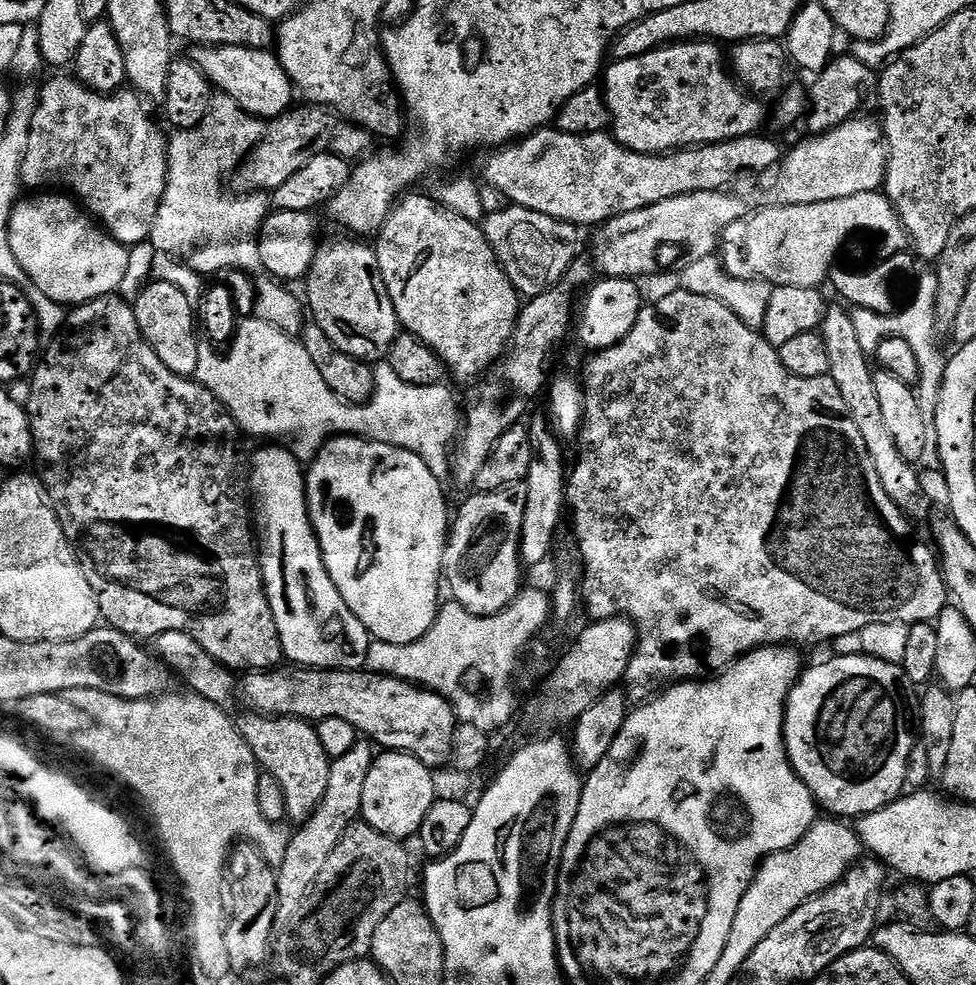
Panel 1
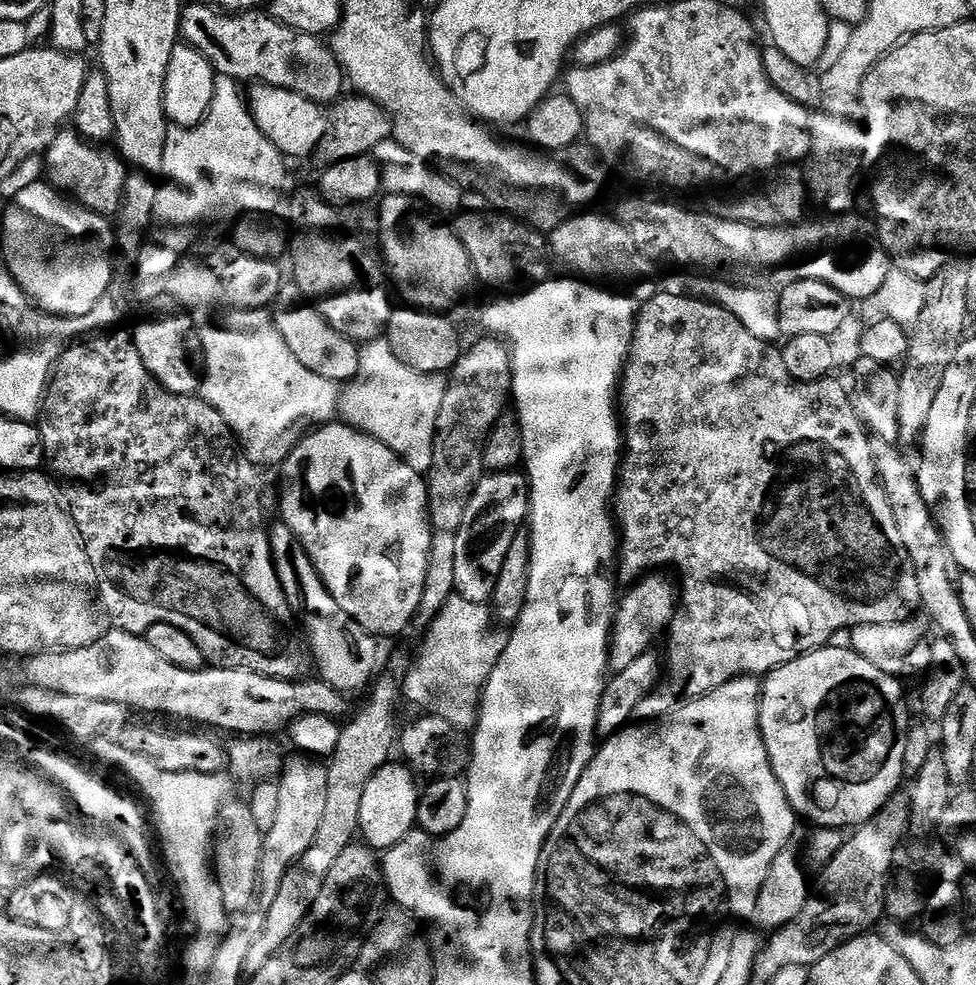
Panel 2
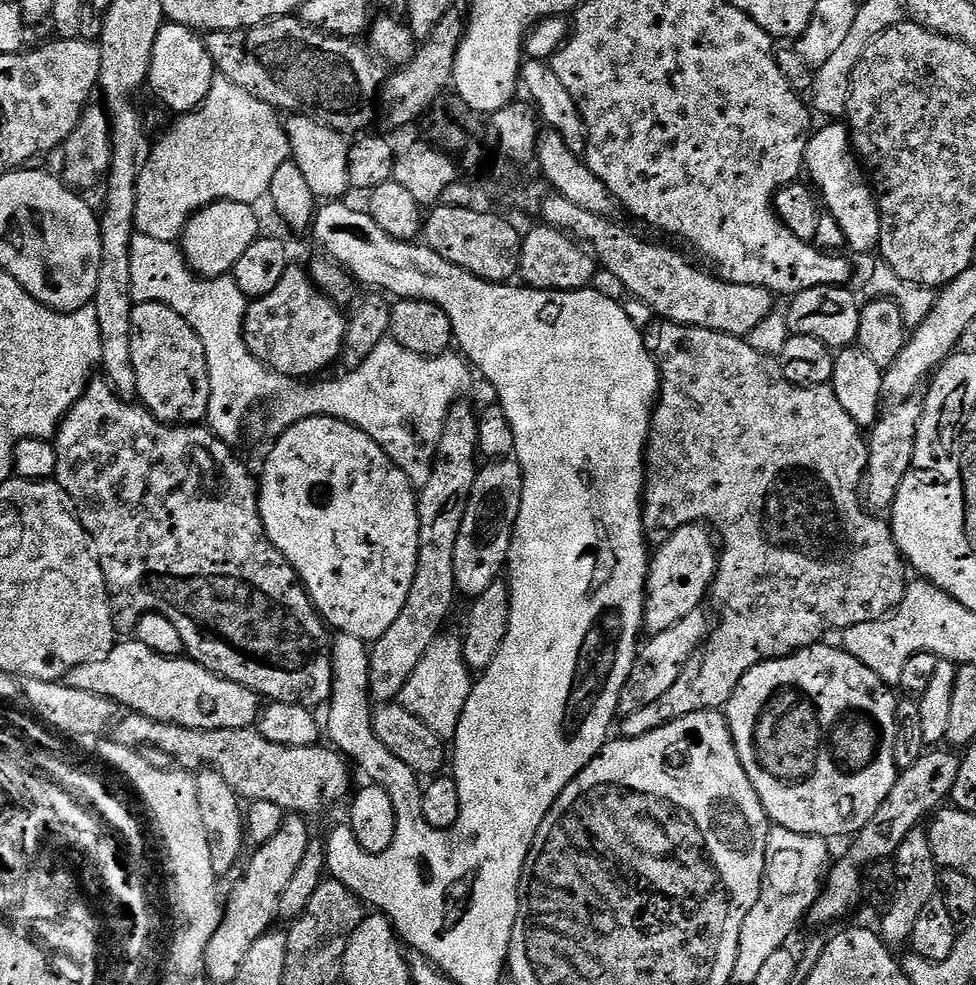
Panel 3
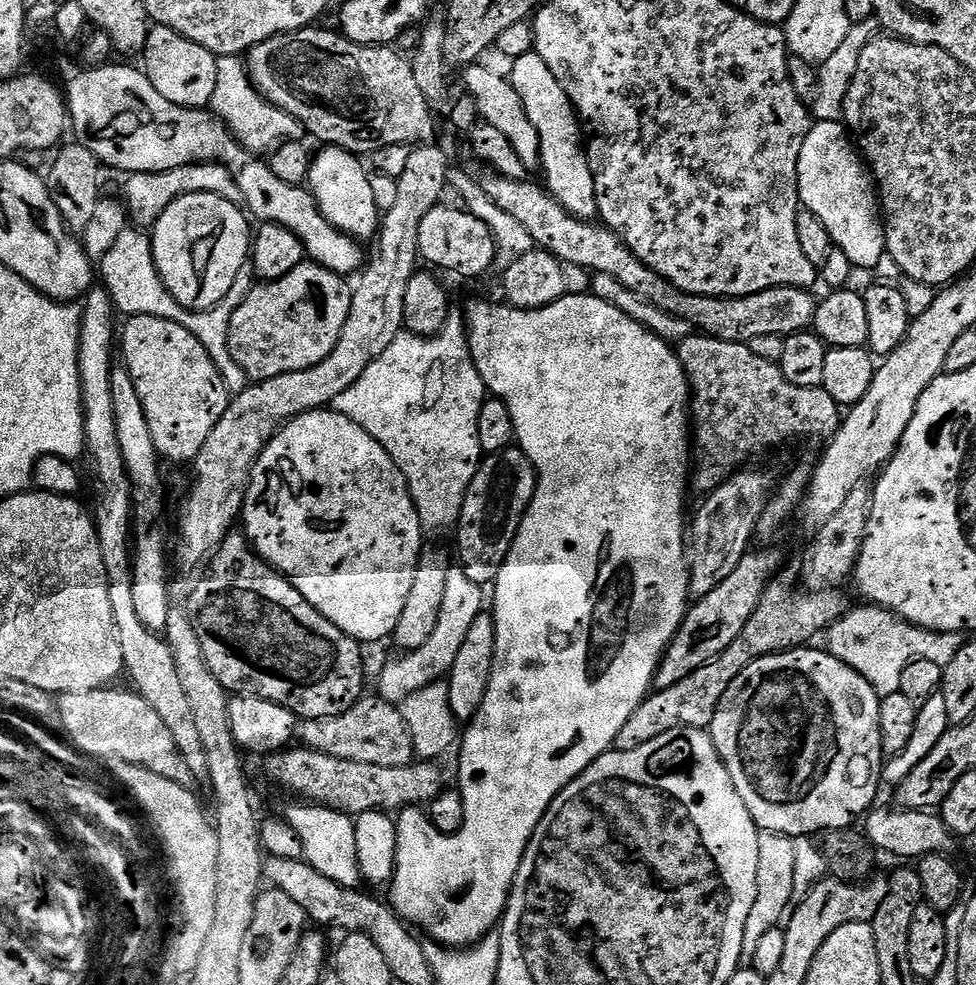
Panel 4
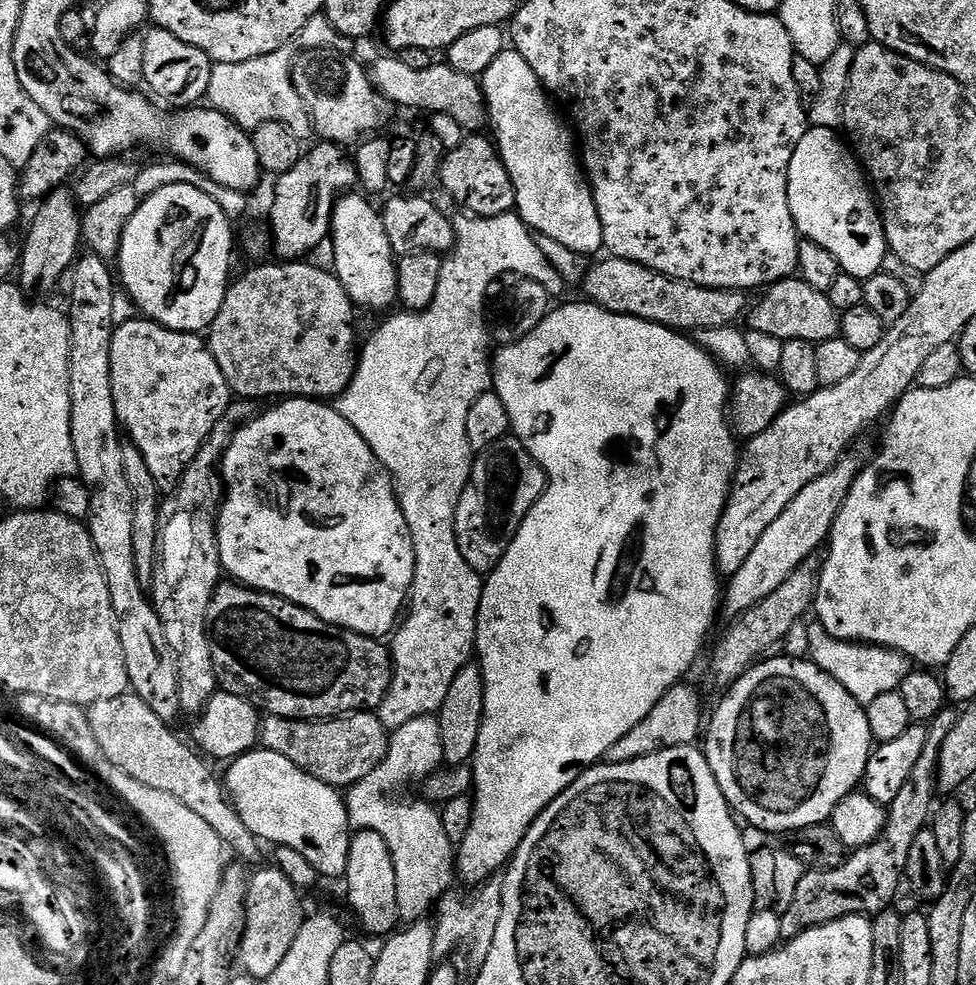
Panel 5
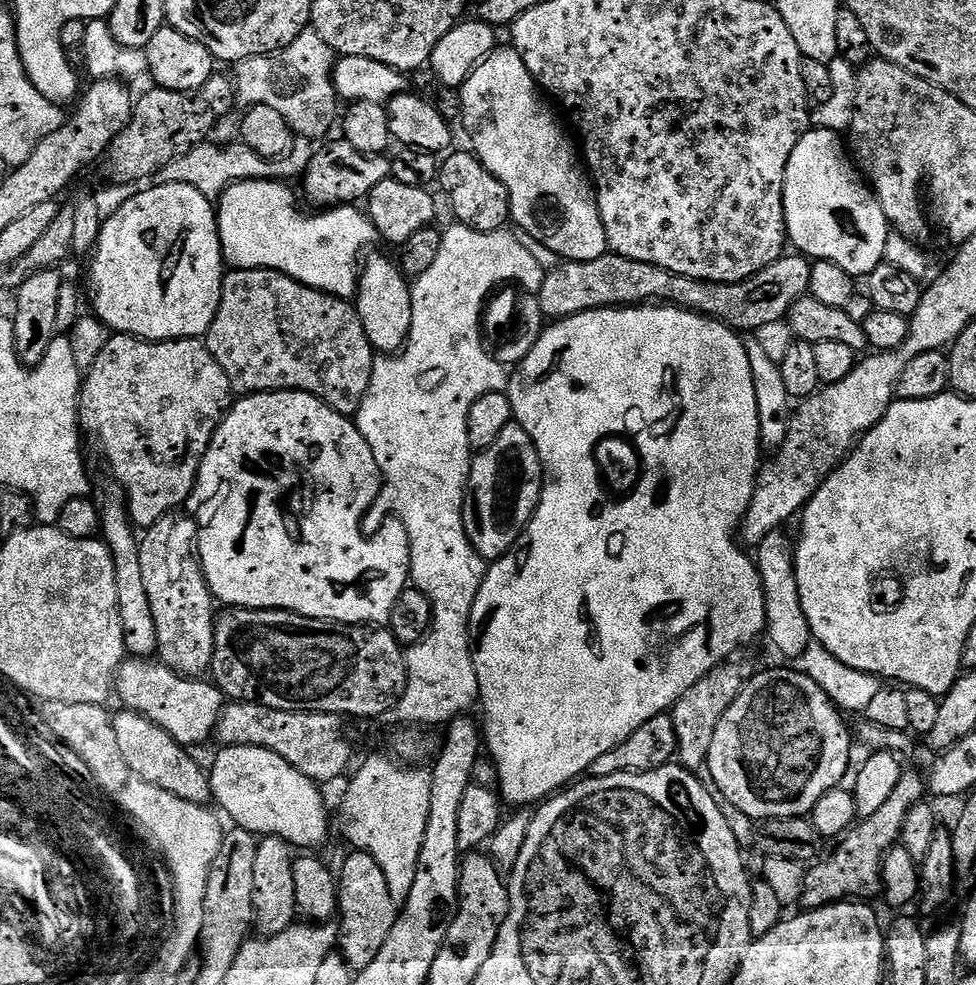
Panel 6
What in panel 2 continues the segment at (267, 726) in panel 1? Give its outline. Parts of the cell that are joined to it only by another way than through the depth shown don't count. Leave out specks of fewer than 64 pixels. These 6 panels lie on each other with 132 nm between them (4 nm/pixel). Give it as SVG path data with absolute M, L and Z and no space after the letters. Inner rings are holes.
M312 758L289 759L278 780L278 815L274 821L274 830L264 834L262 862L260 863L259 899L270 902L282 886L289 868L295 864L314 842L318 826L322 826L322 817L326 814L326 774L327 767Z

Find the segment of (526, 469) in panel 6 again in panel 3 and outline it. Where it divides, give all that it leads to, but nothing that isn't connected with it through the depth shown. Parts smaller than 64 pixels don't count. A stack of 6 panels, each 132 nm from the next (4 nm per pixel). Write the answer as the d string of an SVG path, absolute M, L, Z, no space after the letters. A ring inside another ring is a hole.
M505 458L485 463L476 473L474 490L470 494L470 502L466 506L466 518L462 518L462 530L458 534L458 546L454 550L454 578L457 593L474 598L486 590L495 580L501 579L508 563L508 551L512 545L512 535L516 529L516 519L522 506L522 490L524 475L515 459Z

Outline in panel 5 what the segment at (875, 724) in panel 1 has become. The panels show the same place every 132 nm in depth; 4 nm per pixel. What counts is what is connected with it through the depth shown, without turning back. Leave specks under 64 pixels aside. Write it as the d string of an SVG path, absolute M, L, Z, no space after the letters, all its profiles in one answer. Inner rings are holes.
M785 654L775 656L761 659L753 664L749 672L742 674L742 678L738 678L738 682L734 682L731 688L721 695L724 697L721 698L716 713L713 716L711 713L710 723L706 728L706 739L703 741L702 747L704 756L710 762L710 770L714 770L714 778L718 782L722 794L728 799L728 805L732 807L733 813L745 825L747 825L746 823L753 824L754 827L761 828L764 832L791 834L806 826L828 824L838 802L842 802L842 798L846 798L851 792L855 792L861 787L868 759L872 757L874 739L865 705L860 704L854 698L854 694L850 694L850 690L846 690L846 686L842 686L842 682L838 682L834 676L826 674L826 670L819 668L810 658L796 659Z

